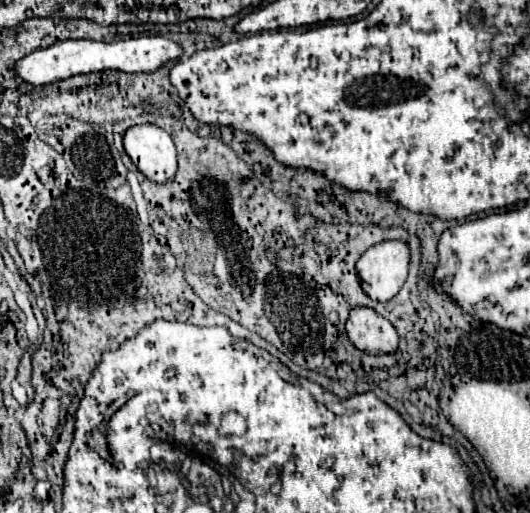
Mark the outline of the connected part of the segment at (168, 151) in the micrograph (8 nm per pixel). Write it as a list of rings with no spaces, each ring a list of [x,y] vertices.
[[[134,125],[124,135],[124,149],[132,163],[154,183],[174,179],[178,171],[176,147],[170,135],[156,125]]]

